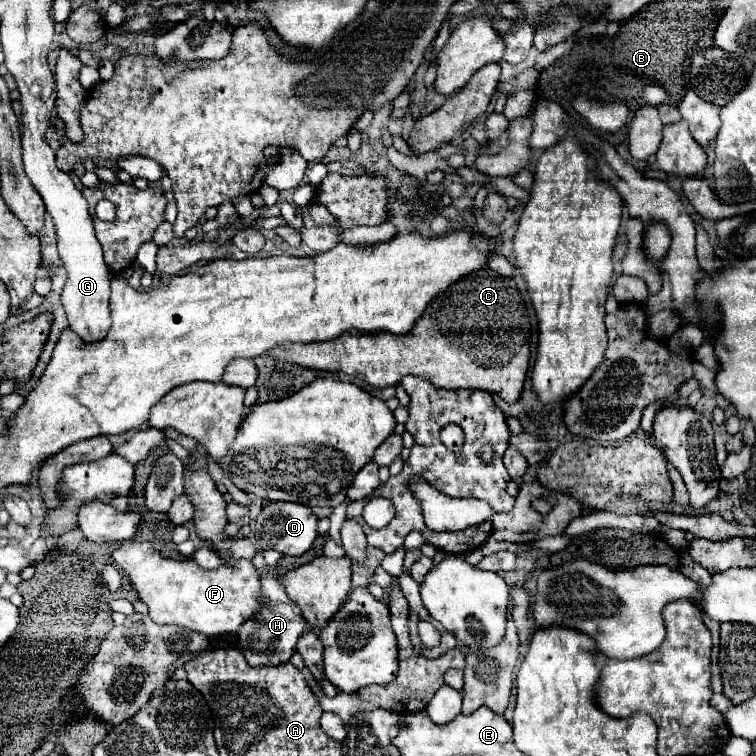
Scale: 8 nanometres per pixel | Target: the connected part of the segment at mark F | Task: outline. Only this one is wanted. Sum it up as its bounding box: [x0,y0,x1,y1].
[111,540,261,636]

